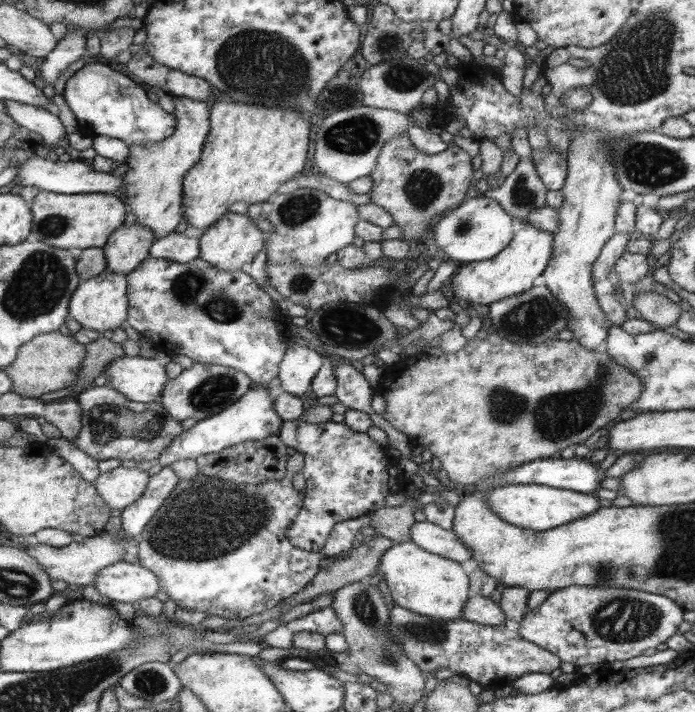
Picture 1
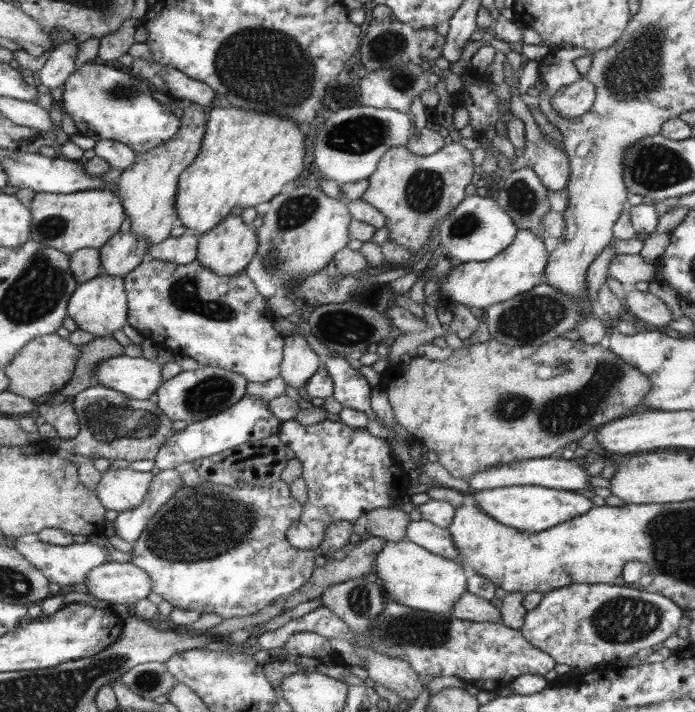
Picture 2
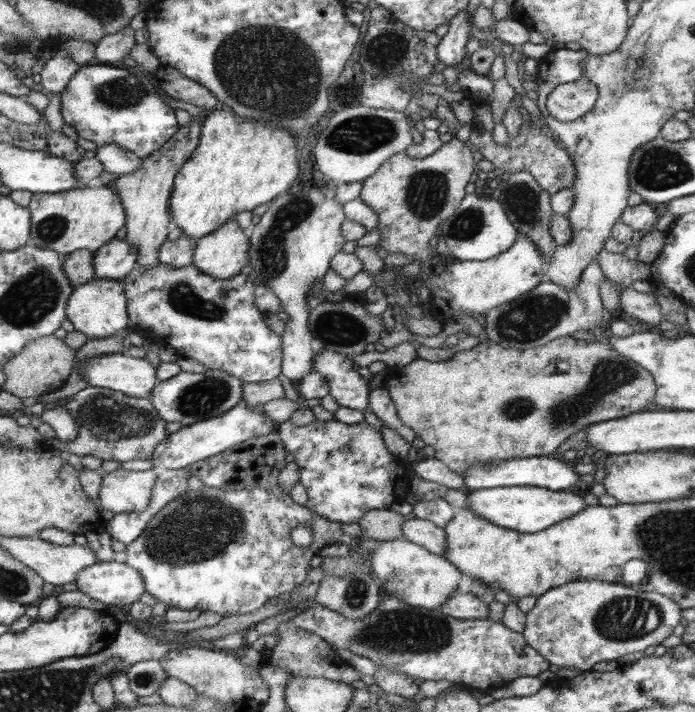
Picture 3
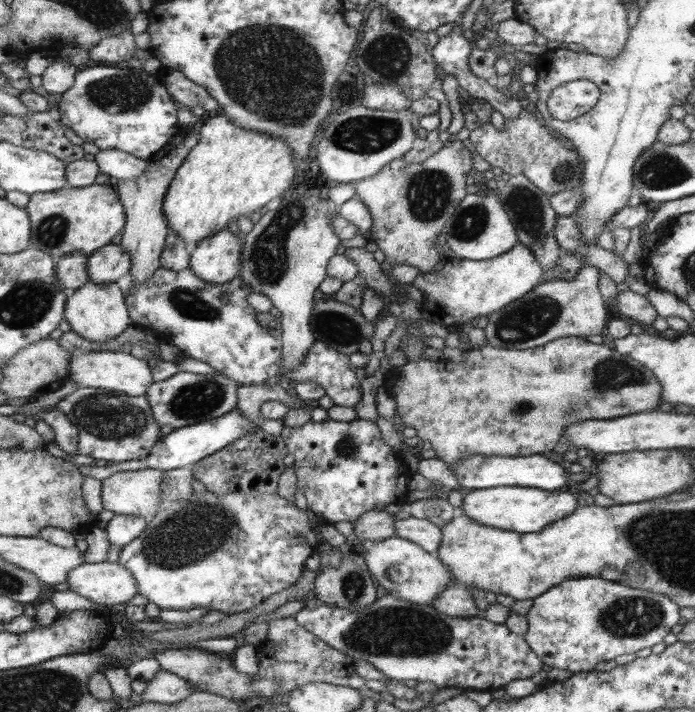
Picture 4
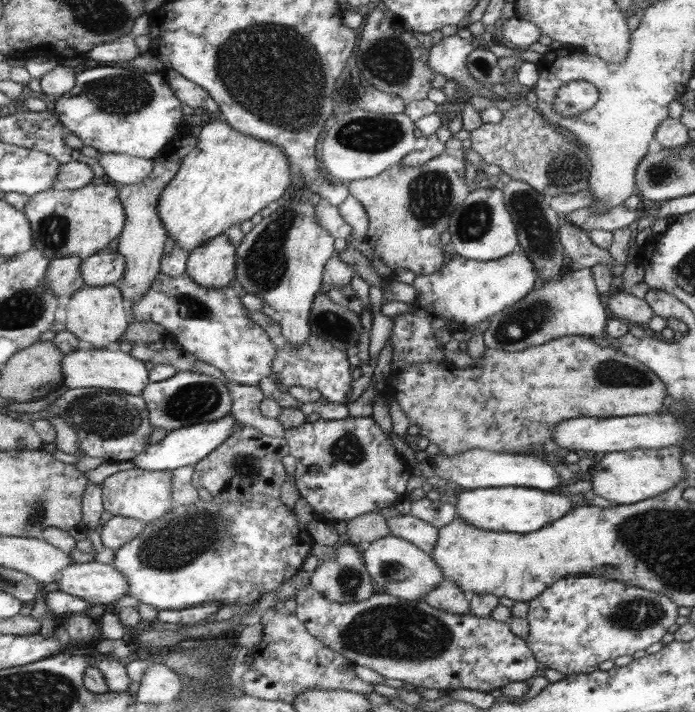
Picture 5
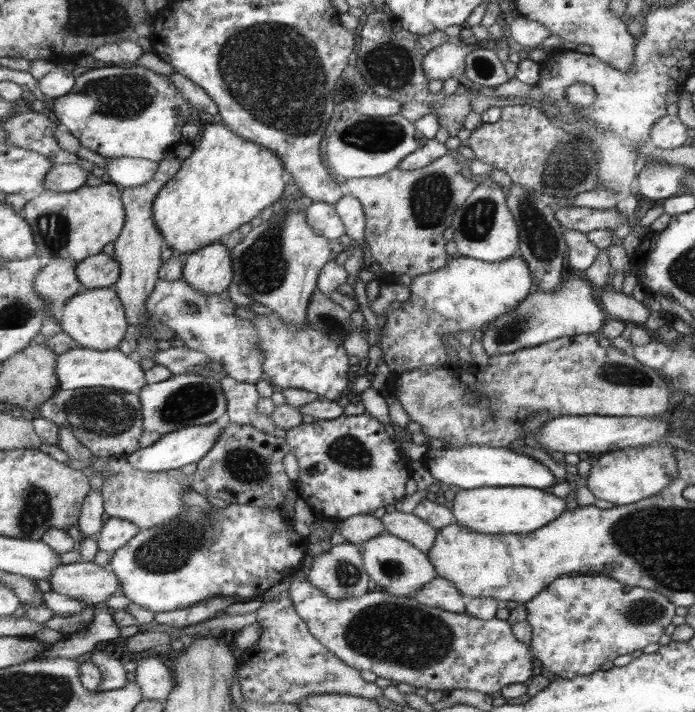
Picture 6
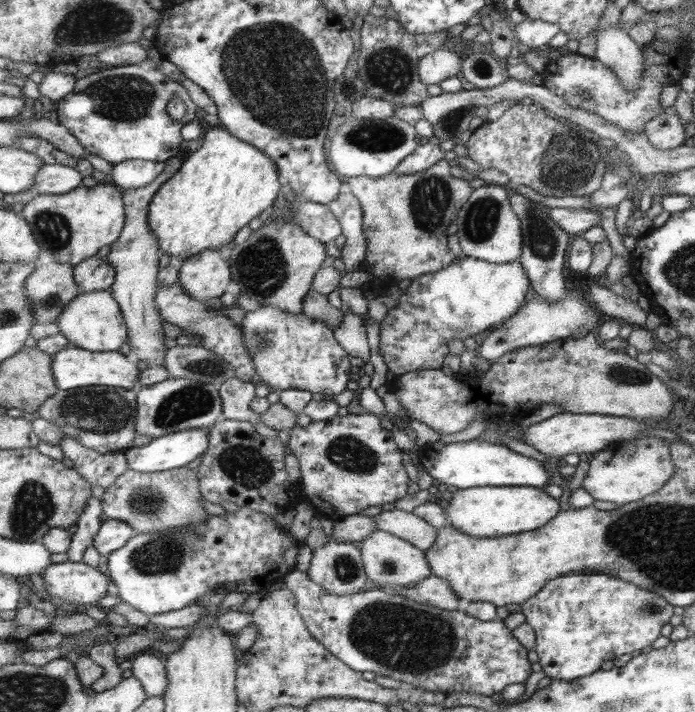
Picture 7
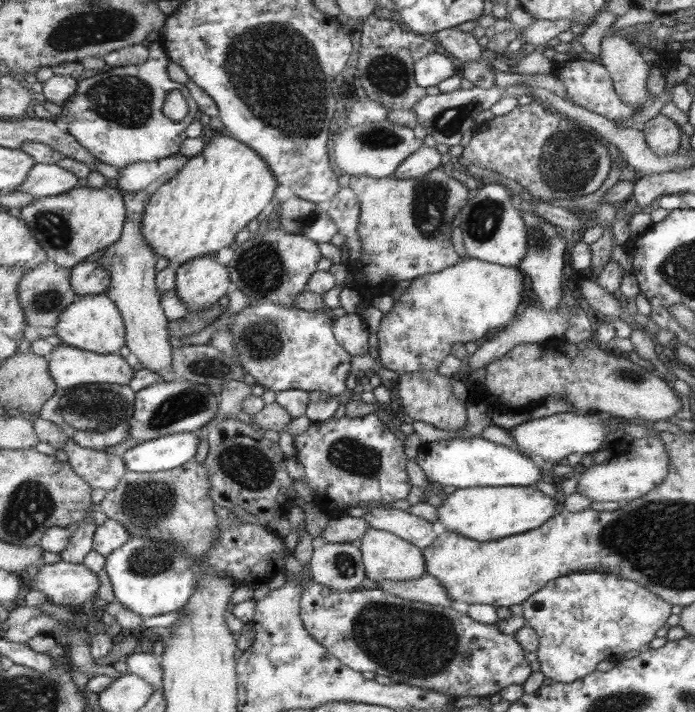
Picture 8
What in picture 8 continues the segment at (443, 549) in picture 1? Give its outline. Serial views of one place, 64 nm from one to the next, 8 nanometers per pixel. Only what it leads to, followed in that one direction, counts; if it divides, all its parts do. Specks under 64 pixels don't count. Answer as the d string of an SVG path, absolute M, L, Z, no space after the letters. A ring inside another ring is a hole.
M370 505L362 518L372 528L391 532L422 550L431 546L437 537L433 522L414 516L407 510Z

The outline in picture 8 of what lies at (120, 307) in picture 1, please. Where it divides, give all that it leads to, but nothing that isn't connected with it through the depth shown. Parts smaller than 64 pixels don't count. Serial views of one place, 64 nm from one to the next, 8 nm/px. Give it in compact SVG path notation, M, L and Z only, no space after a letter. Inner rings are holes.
M106 292L96 295L80 296L60 313L54 327L56 336L65 345L100 354L117 354L124 346L124 320L119 307Z

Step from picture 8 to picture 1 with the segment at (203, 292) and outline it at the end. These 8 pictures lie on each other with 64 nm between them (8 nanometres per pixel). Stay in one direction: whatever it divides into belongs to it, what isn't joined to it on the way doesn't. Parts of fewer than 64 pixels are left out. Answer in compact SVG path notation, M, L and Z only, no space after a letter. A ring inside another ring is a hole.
M227 212L199 239L199 257L224 271L240 270L244 264L252 262L266 244L265 234L257 228L256 222L246 214Z

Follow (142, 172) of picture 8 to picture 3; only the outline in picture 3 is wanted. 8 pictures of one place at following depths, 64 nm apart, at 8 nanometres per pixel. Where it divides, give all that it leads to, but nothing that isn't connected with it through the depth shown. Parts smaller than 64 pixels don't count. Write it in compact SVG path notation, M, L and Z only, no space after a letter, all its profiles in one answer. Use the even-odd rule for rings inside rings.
M110 143L97 146L95 157L101 162L103 170L122 176L134 174L141 168L142 159L134 152L130 152L117 144Z

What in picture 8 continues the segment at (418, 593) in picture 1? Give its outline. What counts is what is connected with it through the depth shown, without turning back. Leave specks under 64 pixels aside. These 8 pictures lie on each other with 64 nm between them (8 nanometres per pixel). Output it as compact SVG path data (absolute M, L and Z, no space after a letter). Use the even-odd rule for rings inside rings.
M370 527L358 542L363 550L363 564L366 566L369 581L405 581L419 579L427 574L423 550L391 532Z

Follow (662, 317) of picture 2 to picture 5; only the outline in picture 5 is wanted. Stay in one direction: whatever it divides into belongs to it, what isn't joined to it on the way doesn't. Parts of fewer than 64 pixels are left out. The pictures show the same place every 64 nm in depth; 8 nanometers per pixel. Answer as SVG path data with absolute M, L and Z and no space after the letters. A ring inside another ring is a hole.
M622 291L604 297L611 318L616 317L628 323L641 325L648 323L655 315L645 299L635 297L631 292Z

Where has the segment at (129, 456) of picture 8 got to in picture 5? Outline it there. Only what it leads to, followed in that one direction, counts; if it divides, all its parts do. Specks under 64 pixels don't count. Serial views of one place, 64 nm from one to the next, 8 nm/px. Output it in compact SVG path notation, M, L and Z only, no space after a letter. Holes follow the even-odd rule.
M224 416L222 419L186 426L174 431L170 431L164 436L164 439L157 444L148 446L148 450L143 454L136 456L131 460L137 468L148 471L176 471L178 468L194 466L200 463L200 460L207 459L213 451L230 439L234 432L243 426L236 421L235 417Z

